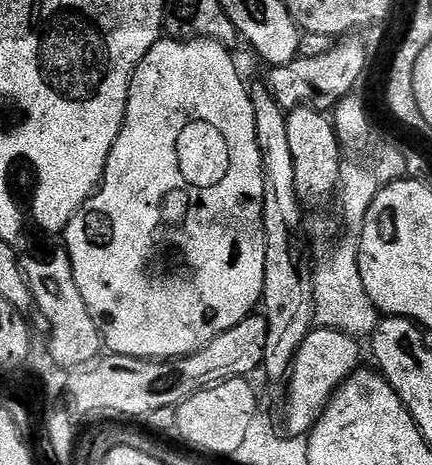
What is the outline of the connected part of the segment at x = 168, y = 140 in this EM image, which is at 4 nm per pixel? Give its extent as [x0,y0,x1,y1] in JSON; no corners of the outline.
[63,36,265,360]

